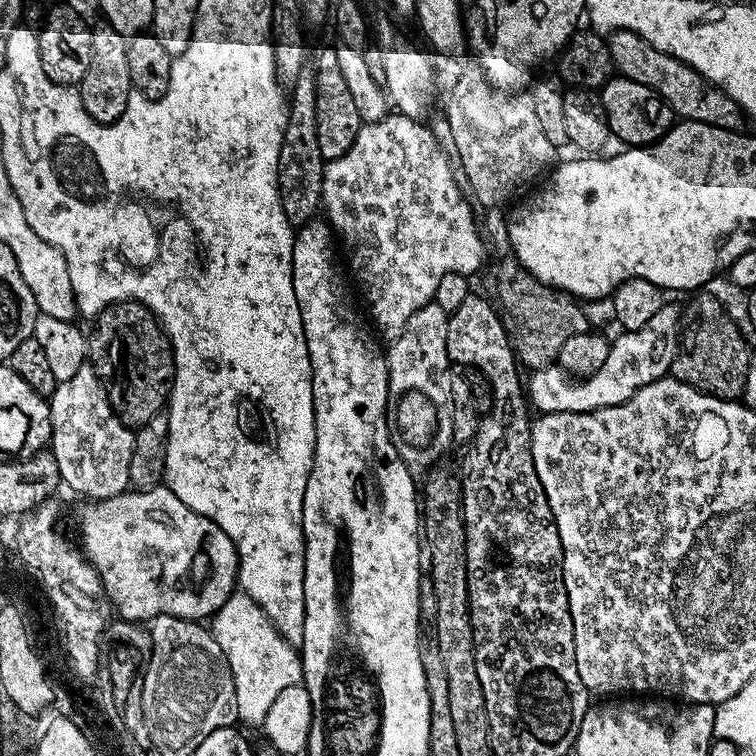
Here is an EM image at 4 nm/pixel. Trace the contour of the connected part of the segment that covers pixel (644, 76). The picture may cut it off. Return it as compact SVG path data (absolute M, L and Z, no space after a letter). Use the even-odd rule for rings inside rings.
M618 31L611 33L607 41L613 69L628 80L650 86L669 104L677 117L733 130L739 129L740 123L745 123L746 117L742 109L722 89L708 83L690 65L650 46L646 38L633 32Z

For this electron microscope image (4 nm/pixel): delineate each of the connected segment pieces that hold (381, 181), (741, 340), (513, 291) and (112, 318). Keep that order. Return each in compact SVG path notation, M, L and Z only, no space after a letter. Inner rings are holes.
M389 114L386 116L383 116L381 120L378 122L374 122L373 124L366 124L361 123L360 129L358 130L358 138L354 138L354 146L350 146L350 150L346 150L346 154L342 154L342 158L338 158L337 160L329 160L327 163L325 163L324 166L324 181L322 182L322 212L323 215L326 217L329 224L332 225L332 231L335 233L337 237L340 236L342 239L344 239L344 244L346 247L348 247L348 260L350 263L352 263L352 272L354 275L356 275L356 284L355 287L358 289L360 287L360 292L362 295L364 295L364 300L366 303L368 303L368 312L370 315L372 315L371 323L374 325L376 323L375 331L379 333L381 337L382 335L385 336L385 341L391 342L394 340L397 340L400 335L402 334L402 330L406 326L406 322L410 322L410 318L414 313L416 313L422 306L426 306L427 304L433 303L436 298L436 291L438 290L438 284L442 282L442 278L446 278L450 274L462 274L463 276L467 276L469 278L475 277L474 274L476 271L479 270L480 267L484 264L484 240L482 237L480 237L480 228L478 225L476 225L476 220L474 217L472 217L472 208L473 205L469 203L469 201L466 199L465 193L462 191L460 193L460 188L458 185L456 185L456 176L457 173L454 171L453 165L449 164L448 159L446 158L446 154L442 149L440 149L440 143L437 142L437 140L434 138L432 134L432 129L429 127L427 123L421 122L419 120L412 120L409 118L409 116L402 116L399 114Z
M704 290L692 298L682 308L680 347L672 363L670 375L694 386L699 392L723 400L739 401L744 395L748 371L754 363L752 348L748 345L747 338L740 333L739 326L720 305L718 297L711 296L708 290Z
M514 258L507 259L496 268L494 300L502 309L512 342L512 351L525 369L549 367L559 357L562 345L568 338L589 331L588 313L583 307L580 309L581 305L567 292L538 282Z
M137 300L109 304L96 315L93 324L86 340L87 359L104 384L116 416L131 429L138 429L165 411L174 375L172 343L155 314Z

